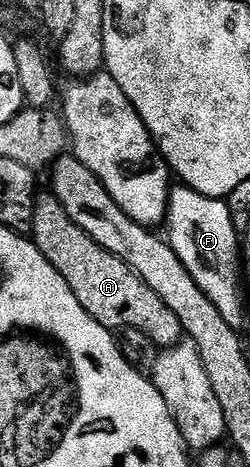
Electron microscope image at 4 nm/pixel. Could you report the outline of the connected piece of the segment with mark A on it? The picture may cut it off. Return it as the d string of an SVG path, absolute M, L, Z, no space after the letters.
M51 192L37 193L34 204L34 220L30 231L31 241L54 264L54 268L70 284L70 292L78 296L78 304L90 312L98 324L102 324L107 330L119 332L122 330L137 330L146 336L150 336L152 343L157 348L167 348L176 345L184 334L182 324L162 300L136 275L118 256L106 252L70 216L66 216L66 208L57 200Z

